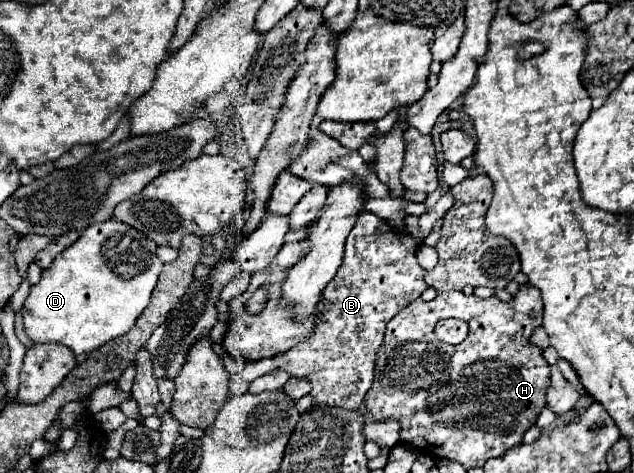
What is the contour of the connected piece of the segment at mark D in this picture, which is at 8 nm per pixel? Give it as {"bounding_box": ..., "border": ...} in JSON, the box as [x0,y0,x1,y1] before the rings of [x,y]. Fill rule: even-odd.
{"bounding_box":[22,220,162,356],"border":[[[106,220],[88,226],[82,232],[82,236],[52,262],[50,268],[42,270],[40,282],[30,288],[30,294],[22,308],[24,332],[32,342],[38,344],[58,342],[70,348],[76,356],[92,352],[110,338],[126,334],[134,326],[136,318],[144,312],[144,308],[150,302],[160,270],[162,262],[156,256],[156,244],[148,240],[142,232],[116,220]]]}

